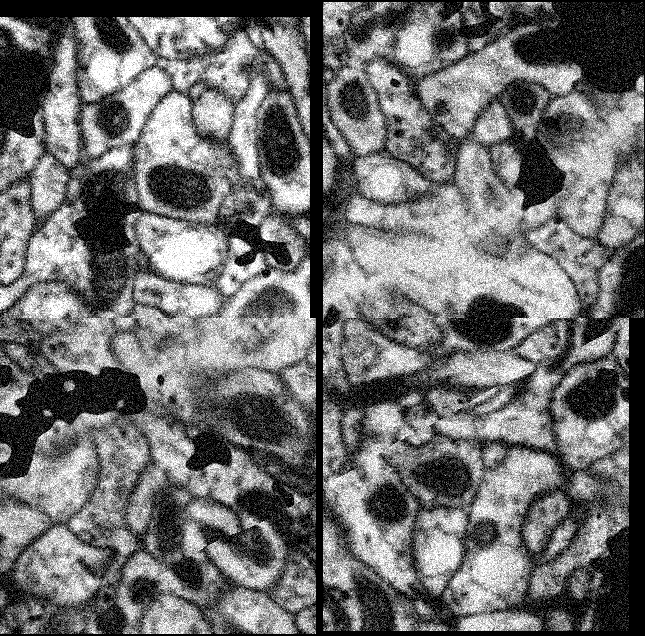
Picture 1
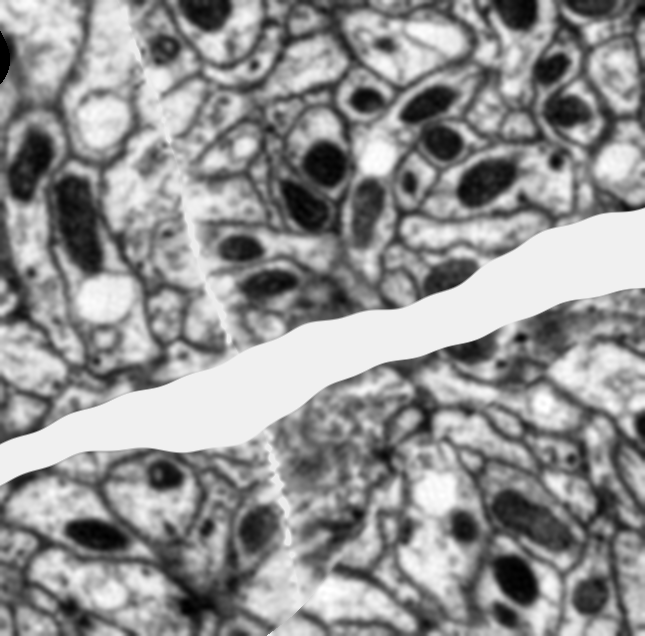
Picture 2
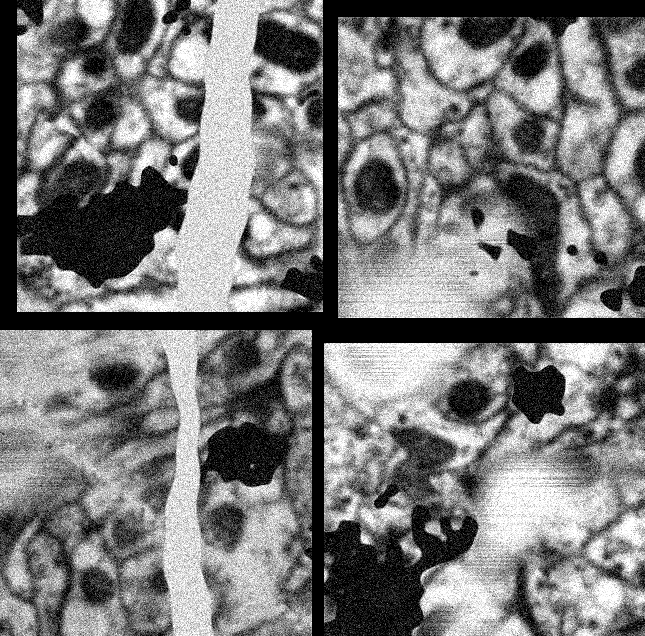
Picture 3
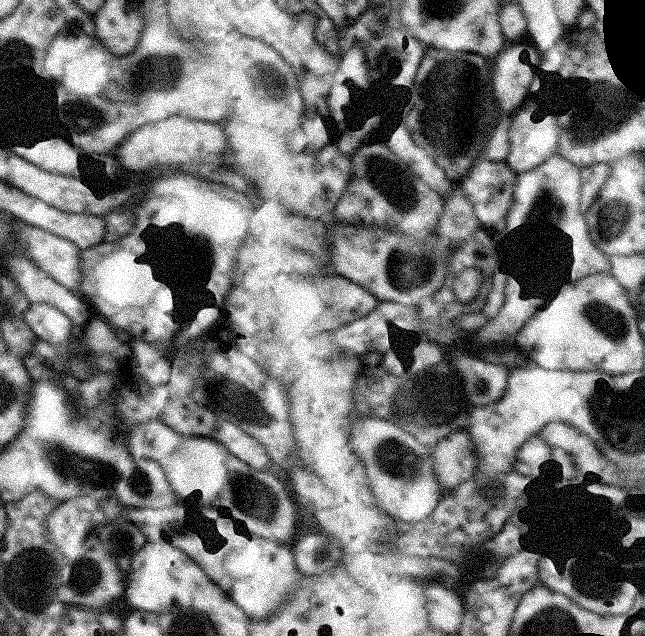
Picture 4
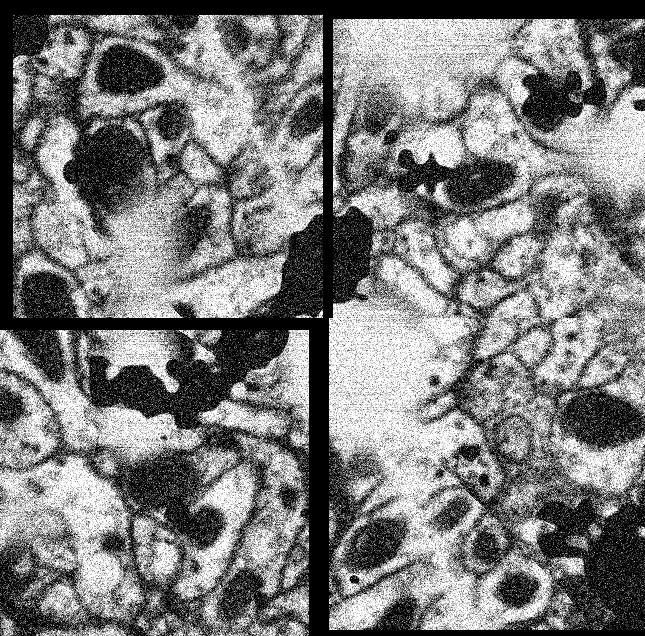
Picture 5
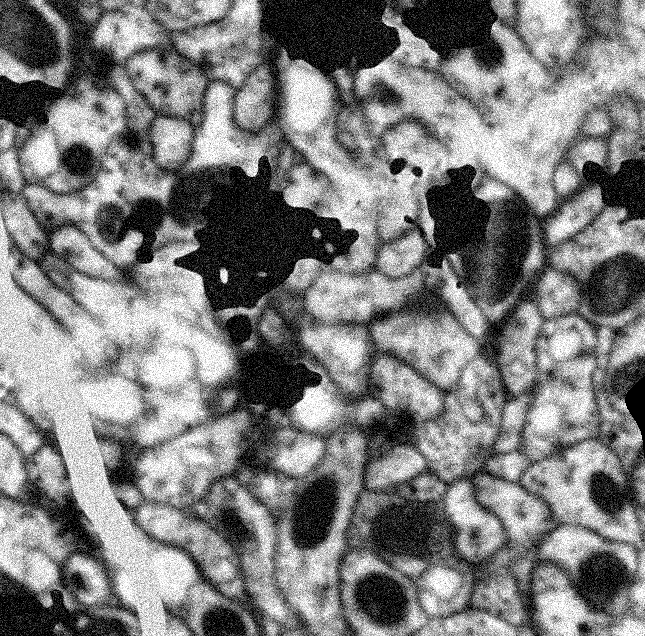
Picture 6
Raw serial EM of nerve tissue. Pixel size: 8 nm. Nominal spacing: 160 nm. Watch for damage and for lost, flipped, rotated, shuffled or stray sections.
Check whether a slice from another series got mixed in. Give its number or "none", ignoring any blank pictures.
none

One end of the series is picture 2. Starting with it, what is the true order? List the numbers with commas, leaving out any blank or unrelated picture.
2, 3, 1, 5, 4, 6

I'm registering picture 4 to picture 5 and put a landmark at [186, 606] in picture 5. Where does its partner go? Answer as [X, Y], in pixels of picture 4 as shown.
[421, 529]

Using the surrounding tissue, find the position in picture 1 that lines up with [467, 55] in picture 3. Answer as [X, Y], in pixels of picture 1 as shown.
[182, 35]

